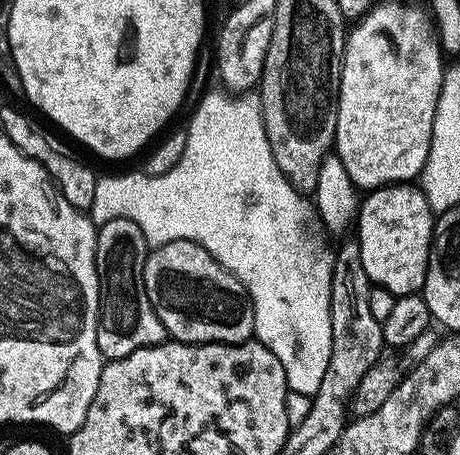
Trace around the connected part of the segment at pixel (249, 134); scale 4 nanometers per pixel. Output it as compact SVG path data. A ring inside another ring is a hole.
M224 91L221 92L207 93L202 98L201 105L194 110L193 117L190 118L189 125L187 125L189 137L187 138L187 146L183 150L183 158L179 158L179 162L175 162L175 166L170 172L158 176L146 176L144 171L141 170L129 172L126 176L102 175L95 186L95 198L91 201L89 209L87 209L87 215L98 226L111 222L120 216L127 218L131 222L135 222L135 226L139 226L139 230L143 230L145 243L150 246L175 242L176 240L190 240L199 246L203 246L203 250L207 250L213 255L249 293L249 300L253 303L253 330L256 339L271 350L271 353L275 354L276 358L279 358L281 364L283 364L288 389L312 397L316 395L319 386L322 384L323 374L330 371L331 365L332 324L329 307L331 306L334 249L331 244L329 248L328 242L330 243L330 241L327 239L327 233L317 215L317 209L302 193L297 192L291 186L291 182L287 182L287 178L279 170L279 166L271 154L271 146L267 142L267 134L261 117L260 99L230 98Z

